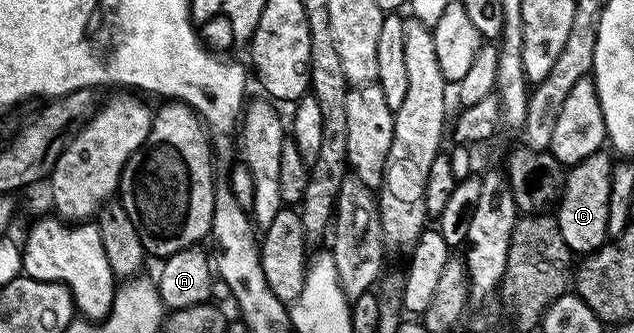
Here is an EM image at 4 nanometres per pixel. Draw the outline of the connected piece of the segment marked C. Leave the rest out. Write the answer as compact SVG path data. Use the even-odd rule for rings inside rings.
M599 150L591 153L578 164L569 167L565 173L563 192L554 216L559 224L559 232L563 240L574 254L580 252L579 255L584 256L599 250L609 237L610 180L614 160L605 152L607 151Z

